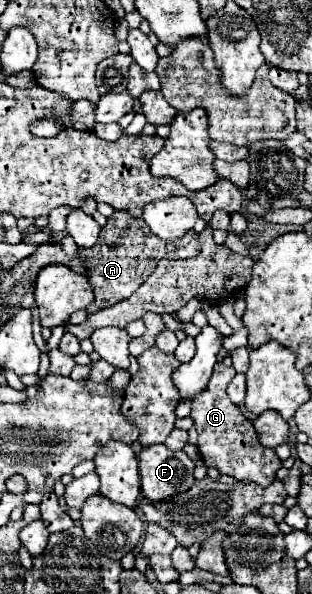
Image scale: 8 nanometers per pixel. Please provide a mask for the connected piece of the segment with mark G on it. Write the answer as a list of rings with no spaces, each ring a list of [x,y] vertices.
[[[218,362],[214,366],[214,374],[210,378],[208,390],[198,394],[198,398],[194,398],[192,402],[190,418],[194,420],[194,428],[198,430],[198,450],[202,454],[204,464],[216,466],[220,474],[226,474],[244,482],[254,482],[266,488],[276,478],[276,470],[282,466],[282,462],[274,450],[264,448],[258,442],[258,434],[254,434],[252,422],[246,420],[240,408],[228,398],[226,386],[234,378],[234,374],[236,370],[232,366],[224,366],[222,362]]]

